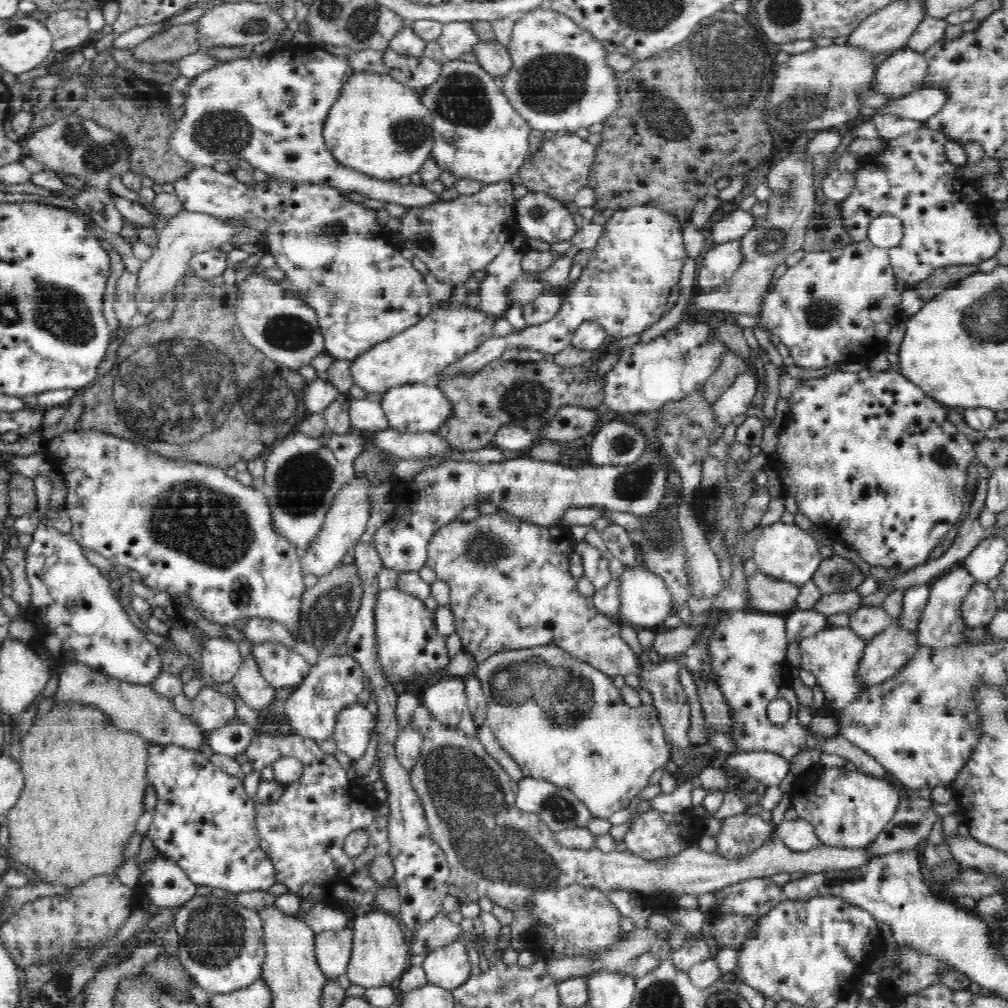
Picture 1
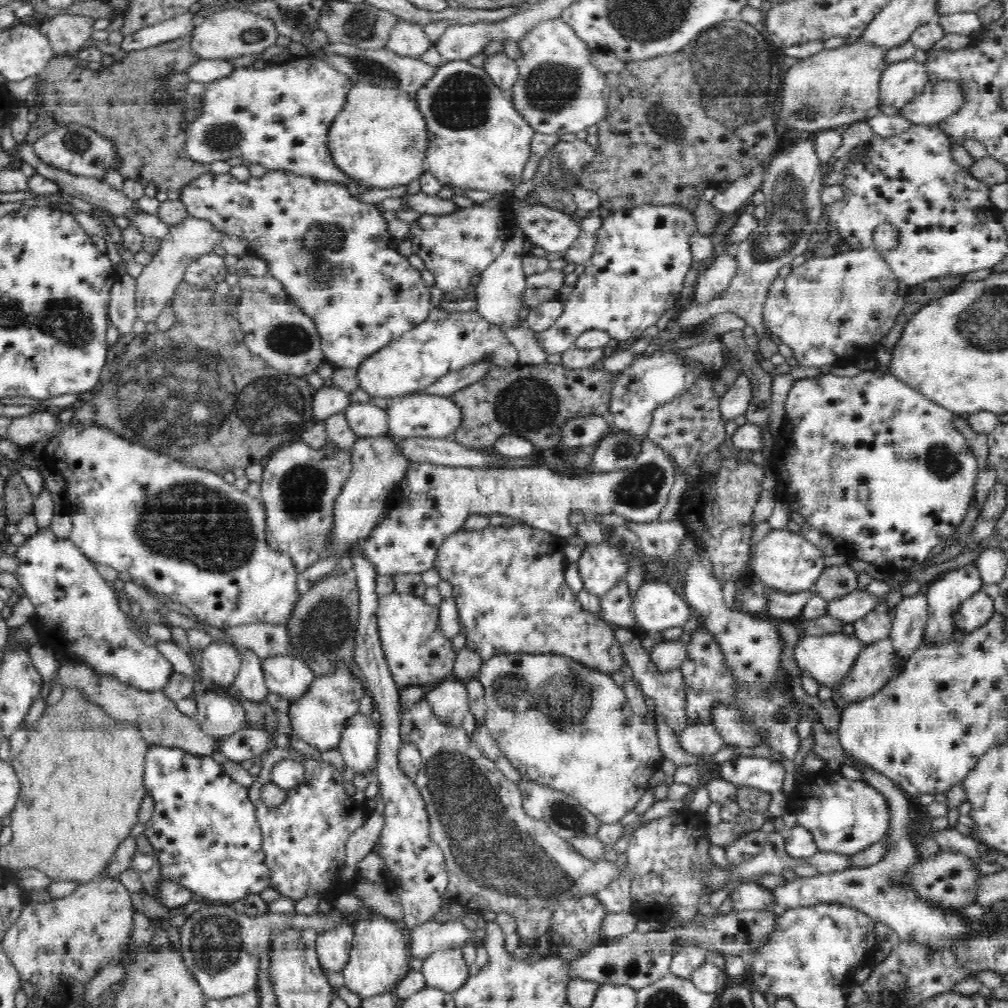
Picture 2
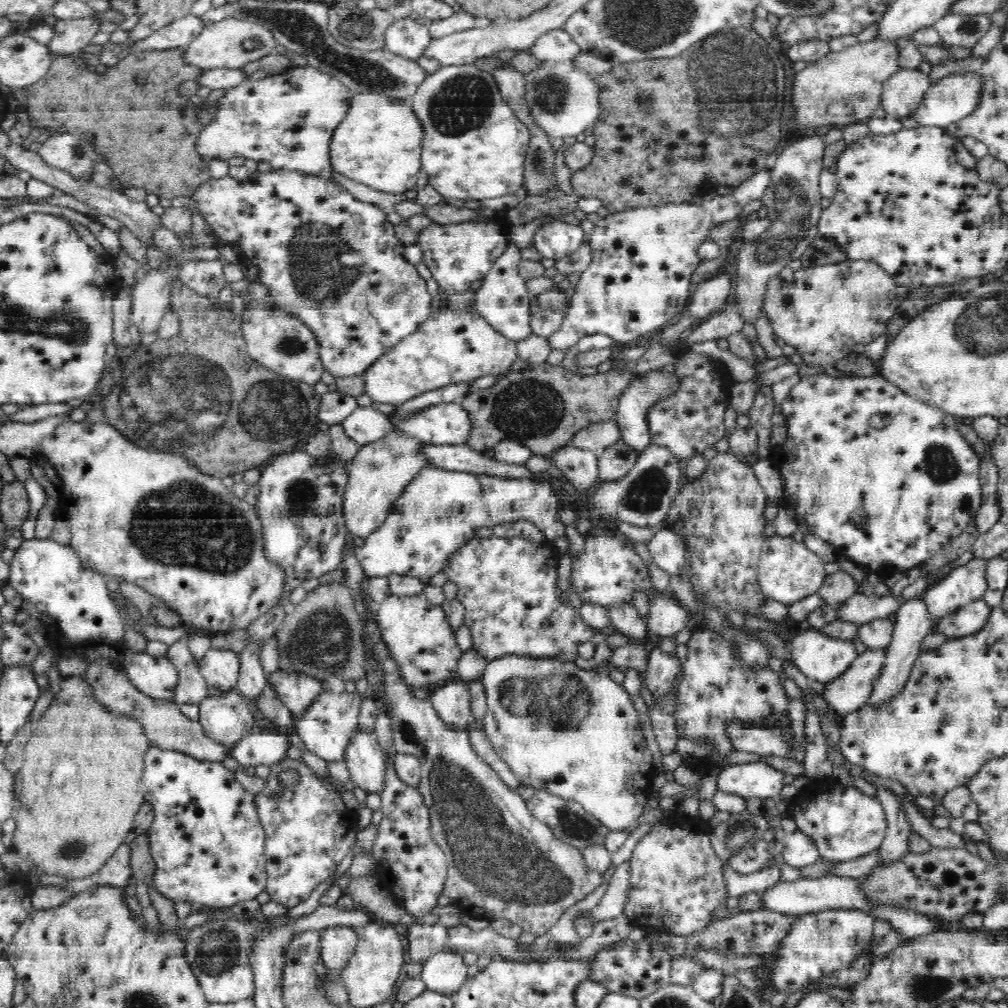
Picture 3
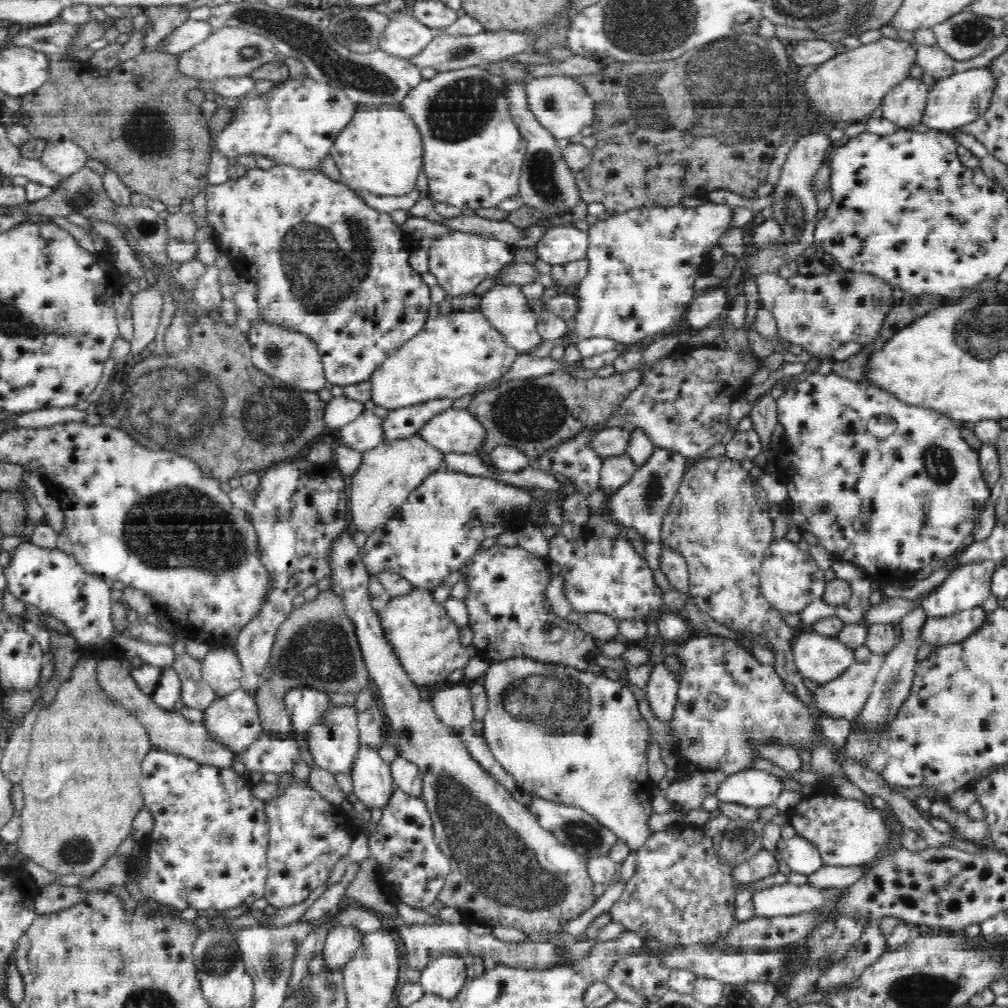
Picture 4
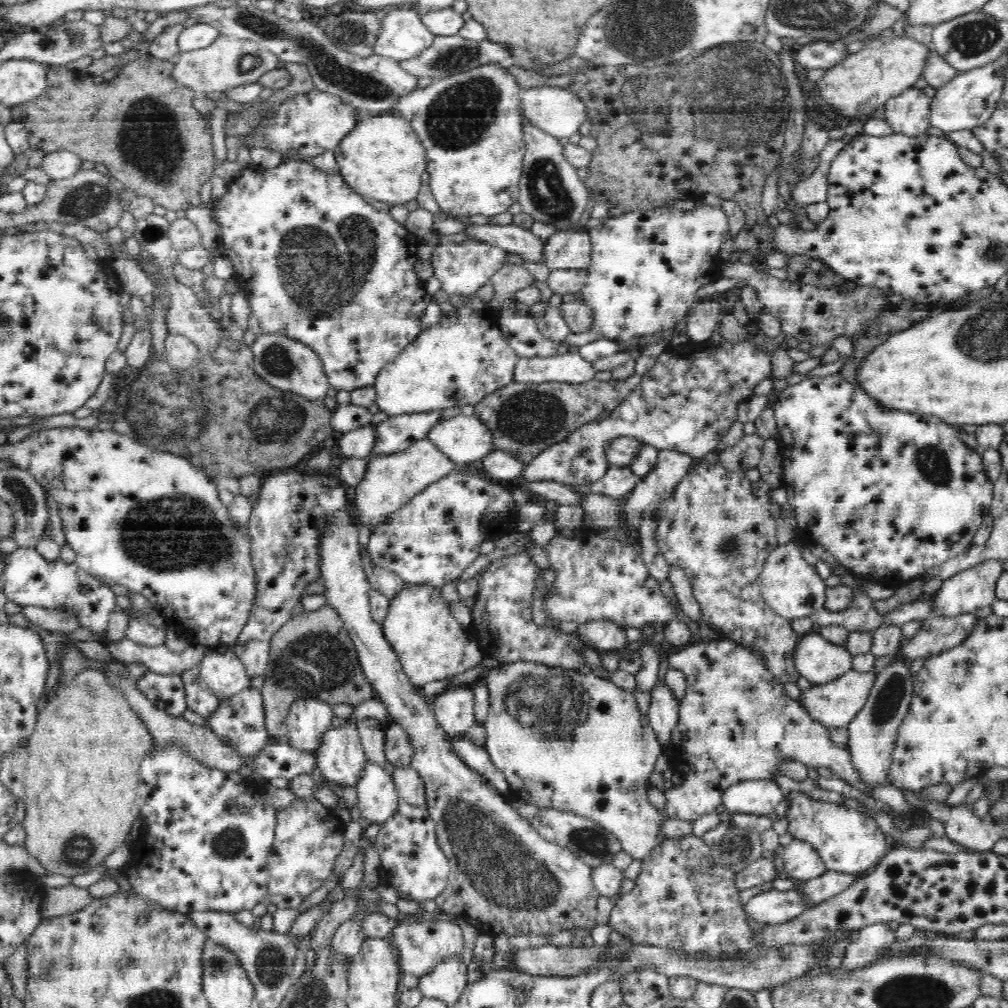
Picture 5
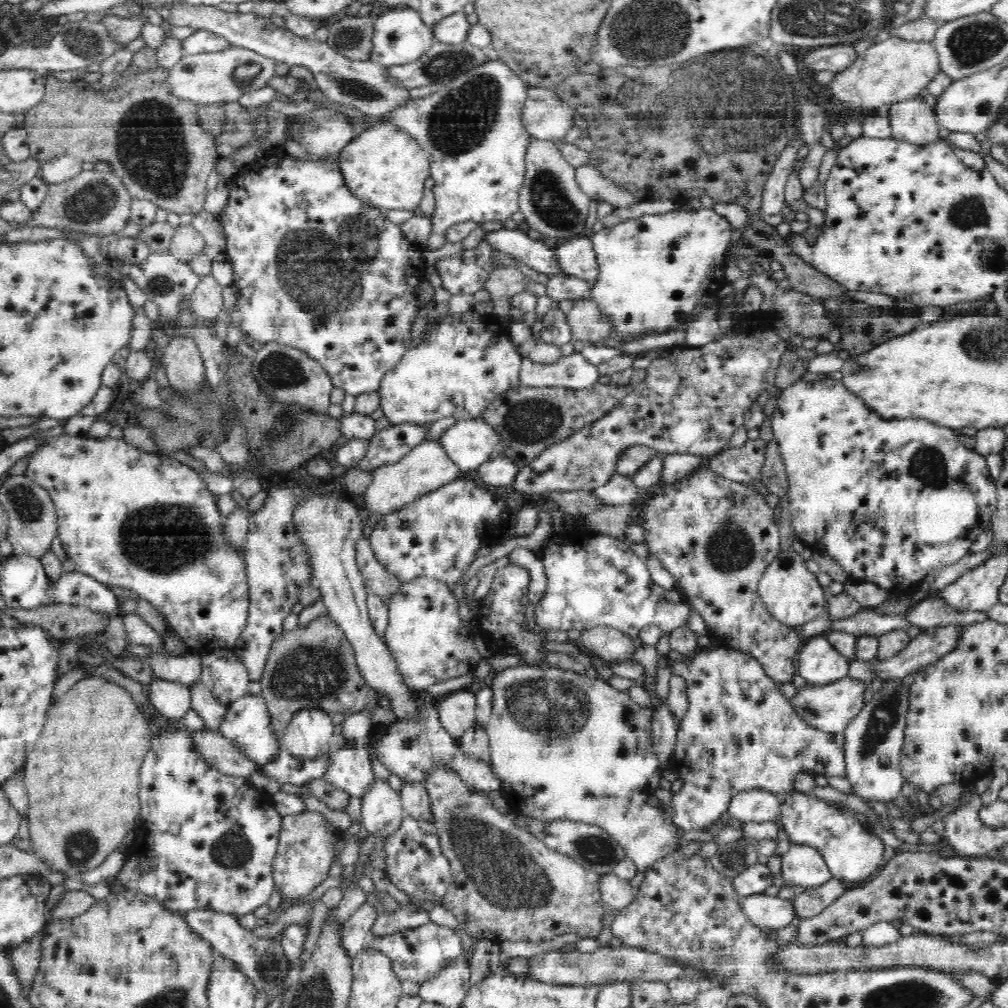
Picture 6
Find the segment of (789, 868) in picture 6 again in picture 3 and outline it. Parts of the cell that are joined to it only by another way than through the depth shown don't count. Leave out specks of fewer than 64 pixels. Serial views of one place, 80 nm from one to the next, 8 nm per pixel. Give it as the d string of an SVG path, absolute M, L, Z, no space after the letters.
M798 829L787 832L781 841L783 842L782 856L785 862L795 869L813 864L821 857L808 835Z

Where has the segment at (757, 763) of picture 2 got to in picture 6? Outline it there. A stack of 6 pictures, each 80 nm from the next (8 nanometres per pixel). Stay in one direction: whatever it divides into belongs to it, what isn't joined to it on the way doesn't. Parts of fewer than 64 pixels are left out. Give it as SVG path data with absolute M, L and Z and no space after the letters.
M750 789L736 793L728 803L728 814L741 823L776 822L782 802L776 794Z

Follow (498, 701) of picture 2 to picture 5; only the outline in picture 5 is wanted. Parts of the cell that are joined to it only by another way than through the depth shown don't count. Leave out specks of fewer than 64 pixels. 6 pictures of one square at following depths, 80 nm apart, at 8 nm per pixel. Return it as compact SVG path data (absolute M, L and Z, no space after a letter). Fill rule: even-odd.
M530 662L502 664L491 670L486 670L485 676L486 687L488 687L489 690L489 713L482 723L487 733L485 748L487 749L488 755L492 757L493 764L496 765L496 768L500 769L500 772L504 773L504 776L508 779L509 786L512 786L512 790L518 792L515 798L530 802L538 808L556 808L556 810L572 812L594 820L594 822L598 822L598 824L601 824L608 832L616 836L624 852L630 854L634 859L639 859L641 862L644 862L644 858L648 858L656 848L660 848L660 846L664 844L666 836L662 834L660 827L666 815L664 812L658 811L648 799L648 790L652 787L649 782L650 774L654 764L656 764L656 759L664 751L660 742L657 740L655 731L652 726L650 726L649 716L640 712L636 697L634 697L633 693L624 690L624 688L620 686L616 686L610 679L599 678L593 673L579 674L576 670L562 669L558 666L552 667L532 664ZM584 722L586 722L588 726L584 726L584 730L580 730L580 726L582 726ZM576 730L580 730L580 736L578 736L578 740L576 740L576 738L572 740L572 734L576 734ZM568 738L570 738L570 740L568 740ZM550 740L568 740L568 742L550 742Z

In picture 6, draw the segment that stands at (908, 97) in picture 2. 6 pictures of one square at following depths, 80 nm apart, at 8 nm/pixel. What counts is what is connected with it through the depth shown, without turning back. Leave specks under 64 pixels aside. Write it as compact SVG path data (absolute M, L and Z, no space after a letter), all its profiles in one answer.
M920 96L890 105L888 119L892 138L914 146L930 146L940 140L940 126L934 108Z

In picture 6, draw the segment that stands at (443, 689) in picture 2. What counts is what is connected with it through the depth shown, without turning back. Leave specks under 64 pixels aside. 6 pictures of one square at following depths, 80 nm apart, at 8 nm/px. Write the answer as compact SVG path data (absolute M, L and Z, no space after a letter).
M466 689L449 692L437 706L441 725L457 740L470 726L477 723L475 710L475 694Z

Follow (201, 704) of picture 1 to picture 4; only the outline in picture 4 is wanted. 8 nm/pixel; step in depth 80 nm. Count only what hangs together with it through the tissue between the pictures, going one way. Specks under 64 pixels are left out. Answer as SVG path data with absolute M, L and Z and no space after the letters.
M240 688L226 696L217 697L203 710L203 724L212 739L223 743L236 754L240 754L252 742L258 742L258 738L262 738L263 726L253 700L255 694L256 692L252 692L250 695L247 690Z

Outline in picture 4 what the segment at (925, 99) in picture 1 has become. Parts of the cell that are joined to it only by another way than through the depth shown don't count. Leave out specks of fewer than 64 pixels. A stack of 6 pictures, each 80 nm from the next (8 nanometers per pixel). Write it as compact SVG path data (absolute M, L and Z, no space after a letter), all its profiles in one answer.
M987 67L972 68L936 81L929 92L926 106L923 110L924 118L922 124L930 129L950 133L956 128L964 126L964 124L976 122L976 119L980 119L986 114L994 85L995 78Z

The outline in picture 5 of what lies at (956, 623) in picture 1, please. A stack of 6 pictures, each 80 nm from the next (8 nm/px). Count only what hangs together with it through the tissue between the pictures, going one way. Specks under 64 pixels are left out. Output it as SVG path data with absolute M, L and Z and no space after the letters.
M987 560L984 563L977 564L971 569L963 570L955 574L954 577L944 581L932 596L932 615L934 617L954 617L964 613L974 613L982 607L991 606L995 600L995 586L997 578L1004 571L1002 560Z

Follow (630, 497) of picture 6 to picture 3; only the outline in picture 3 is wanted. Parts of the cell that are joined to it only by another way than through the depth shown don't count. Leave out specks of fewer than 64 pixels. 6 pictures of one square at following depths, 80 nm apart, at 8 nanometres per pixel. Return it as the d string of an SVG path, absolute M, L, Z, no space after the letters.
M623 439L607 446L602 454L597 456L599 479L602 481L618 480L630 472L637 457L636 452L628 448L628 443L625 443Z

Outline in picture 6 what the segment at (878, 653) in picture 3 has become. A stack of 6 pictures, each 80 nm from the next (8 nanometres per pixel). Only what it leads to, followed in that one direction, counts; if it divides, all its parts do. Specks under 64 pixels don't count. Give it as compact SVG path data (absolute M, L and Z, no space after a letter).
M846 676L840 681L828 685L810 685L800 687L794 697L790 698L792 709L796 716L817 730L824 733L836 734L843 732L847 724L862 710L866 684Z

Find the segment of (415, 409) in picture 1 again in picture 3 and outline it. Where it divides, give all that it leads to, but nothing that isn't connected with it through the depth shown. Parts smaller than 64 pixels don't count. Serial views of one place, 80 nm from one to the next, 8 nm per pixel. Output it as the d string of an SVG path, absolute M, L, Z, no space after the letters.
M459 402L434 404L428 409L406 415L395 424L395 430L424 443L468 446L474 423Z

